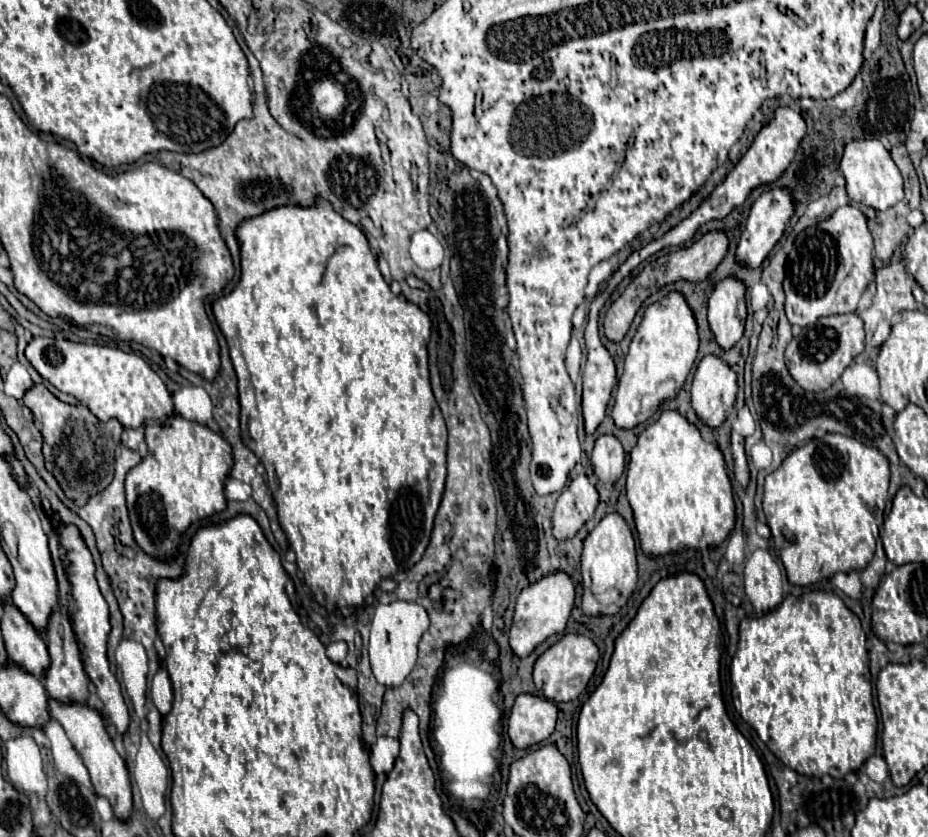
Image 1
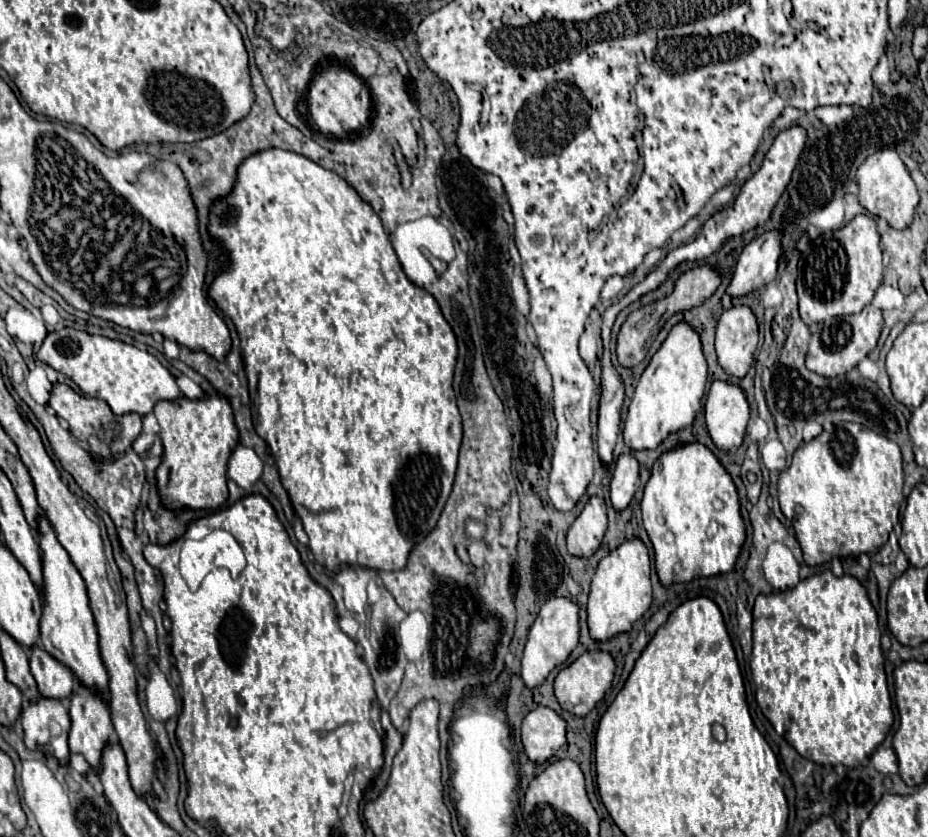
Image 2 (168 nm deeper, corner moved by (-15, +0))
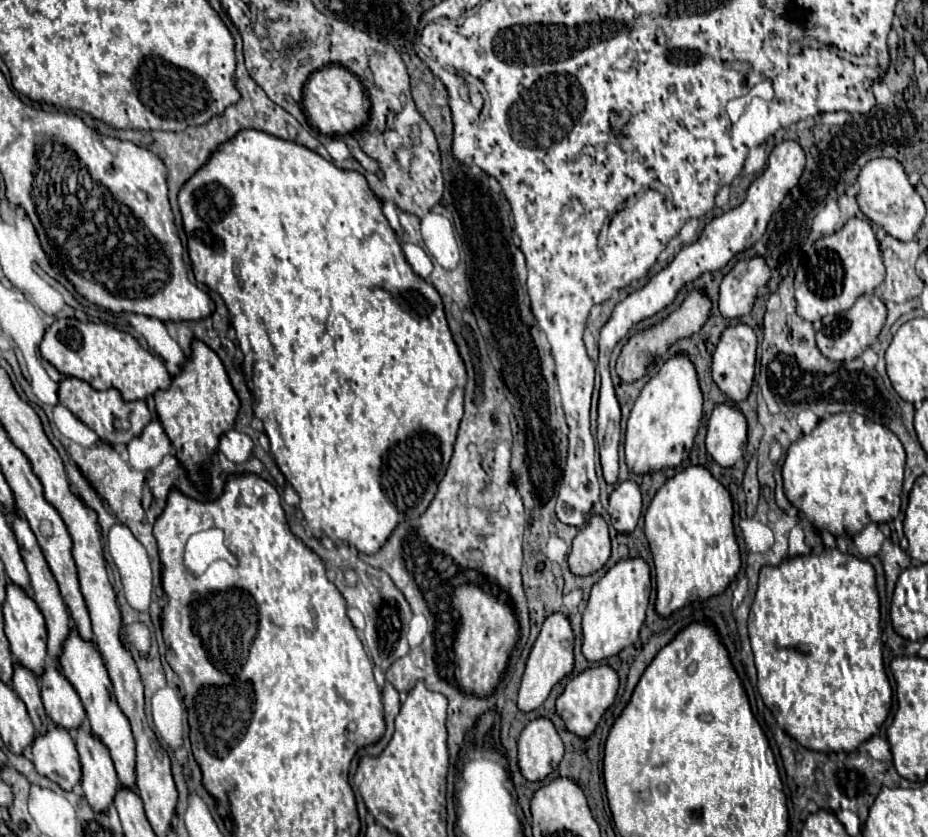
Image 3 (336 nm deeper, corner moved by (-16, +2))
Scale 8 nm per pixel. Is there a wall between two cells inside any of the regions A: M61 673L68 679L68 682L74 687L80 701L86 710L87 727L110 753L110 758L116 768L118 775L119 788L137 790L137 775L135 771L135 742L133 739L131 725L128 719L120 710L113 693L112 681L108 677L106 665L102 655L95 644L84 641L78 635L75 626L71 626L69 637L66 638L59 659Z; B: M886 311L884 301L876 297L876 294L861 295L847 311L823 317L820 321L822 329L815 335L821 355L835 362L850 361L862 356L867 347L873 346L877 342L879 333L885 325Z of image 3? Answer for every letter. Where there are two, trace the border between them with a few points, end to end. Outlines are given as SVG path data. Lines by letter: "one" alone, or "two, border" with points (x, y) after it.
A: one
B: one

